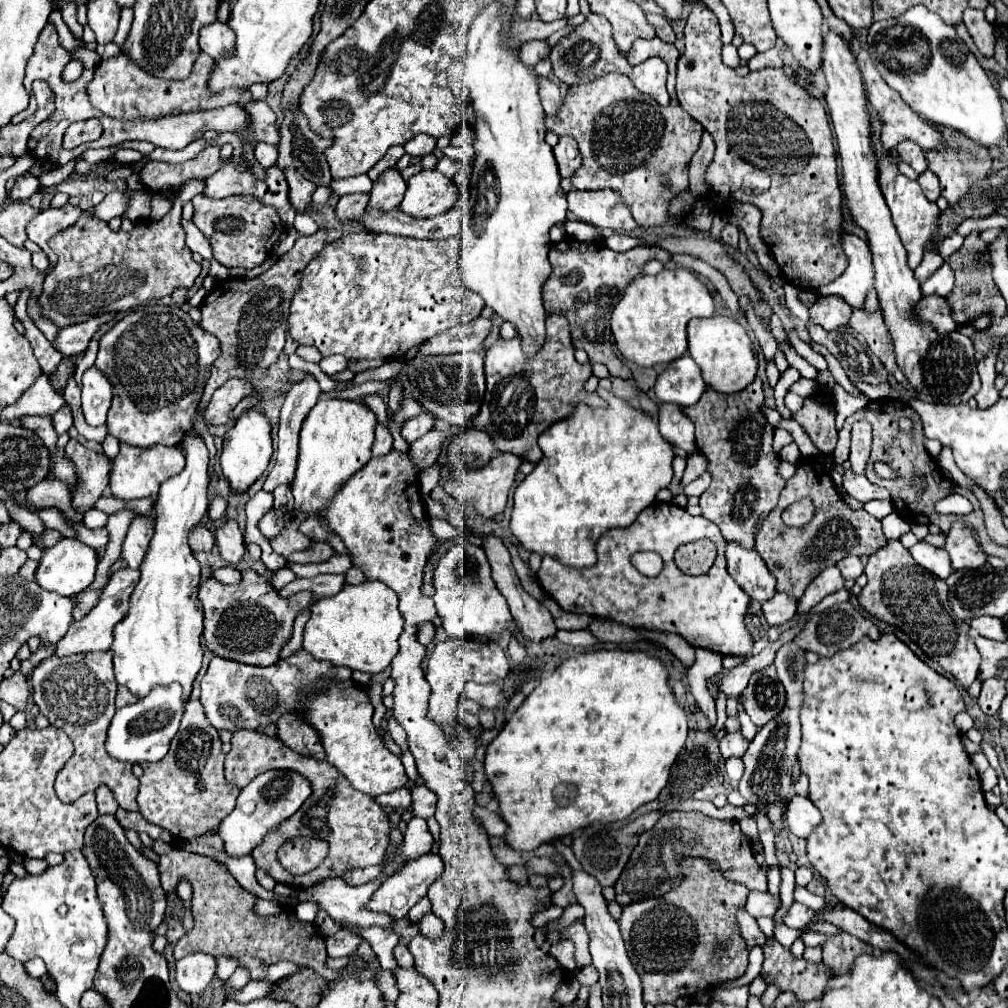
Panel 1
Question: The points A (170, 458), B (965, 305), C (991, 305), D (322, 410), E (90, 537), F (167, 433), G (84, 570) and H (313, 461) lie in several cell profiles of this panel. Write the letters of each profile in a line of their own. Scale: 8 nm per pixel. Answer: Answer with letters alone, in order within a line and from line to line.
A
B C
D H
E
F
G

